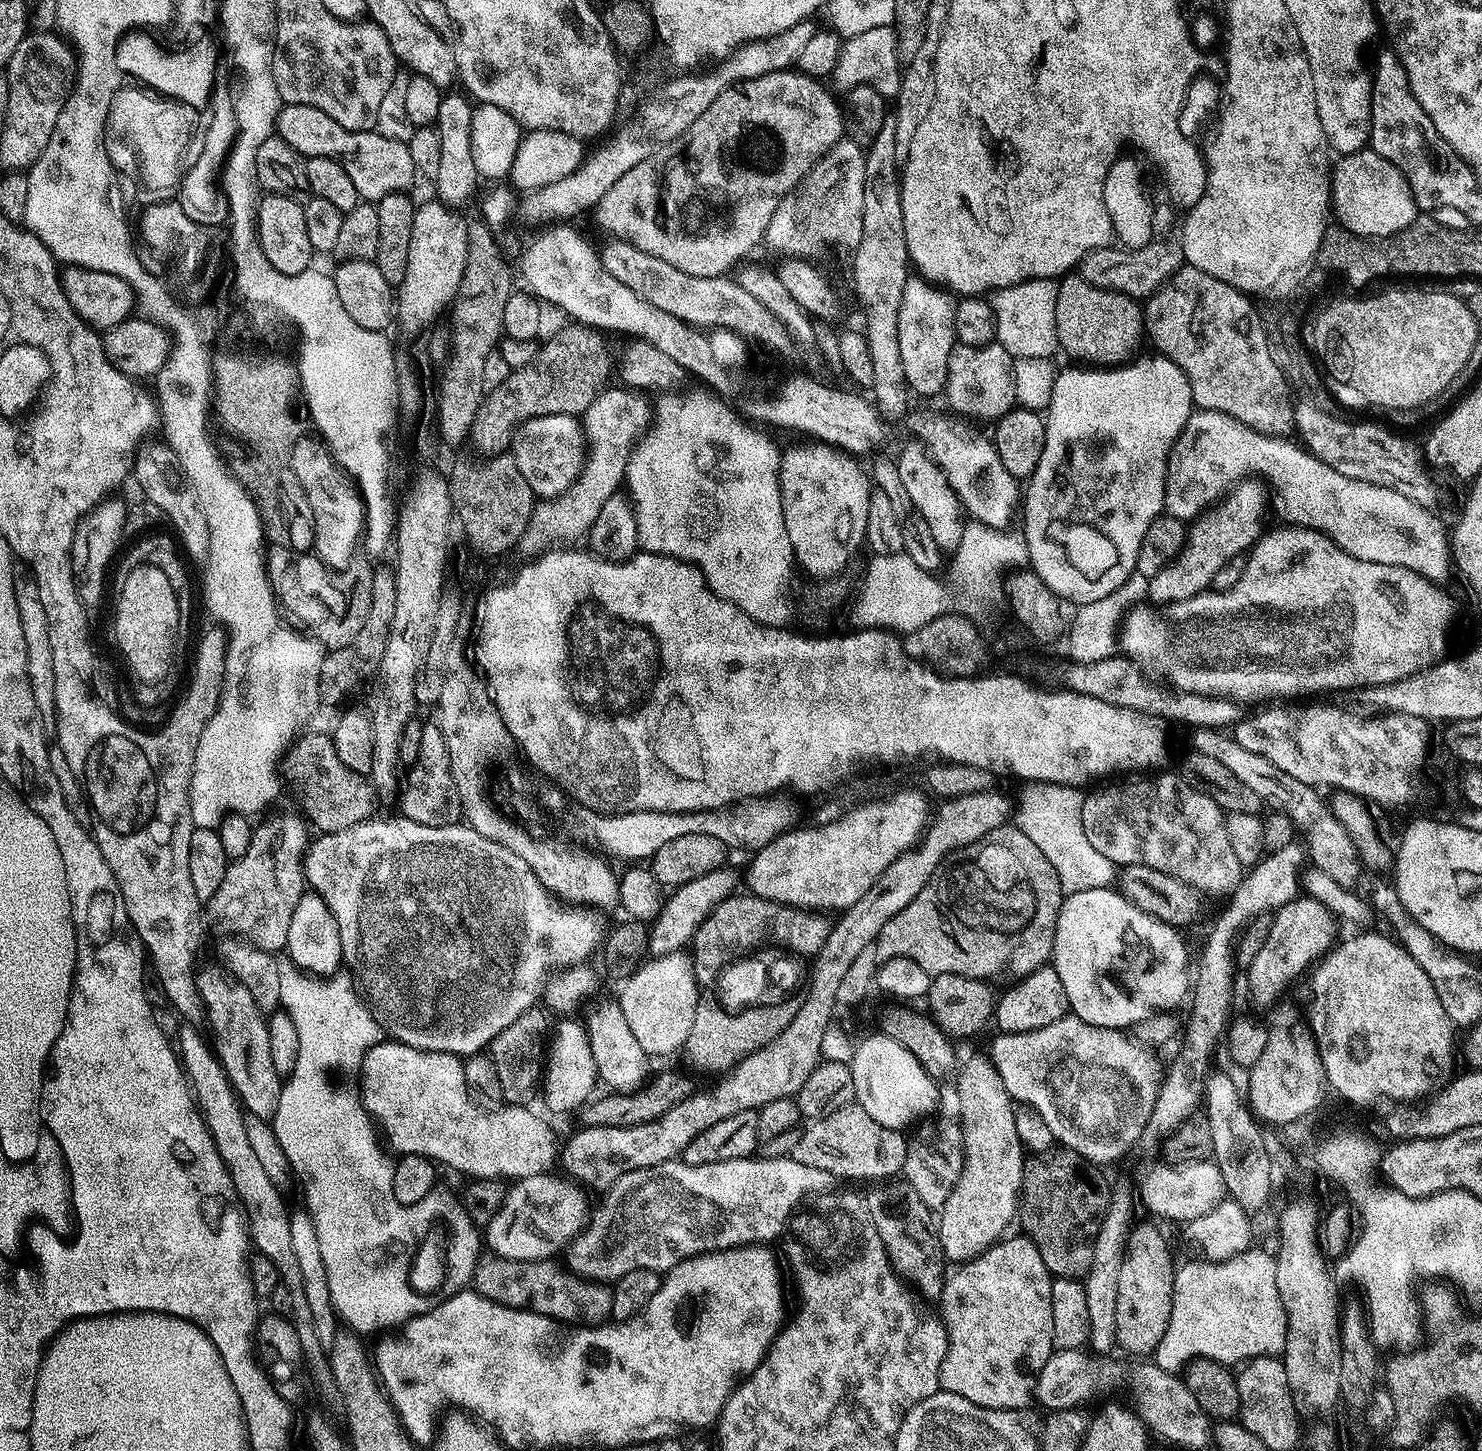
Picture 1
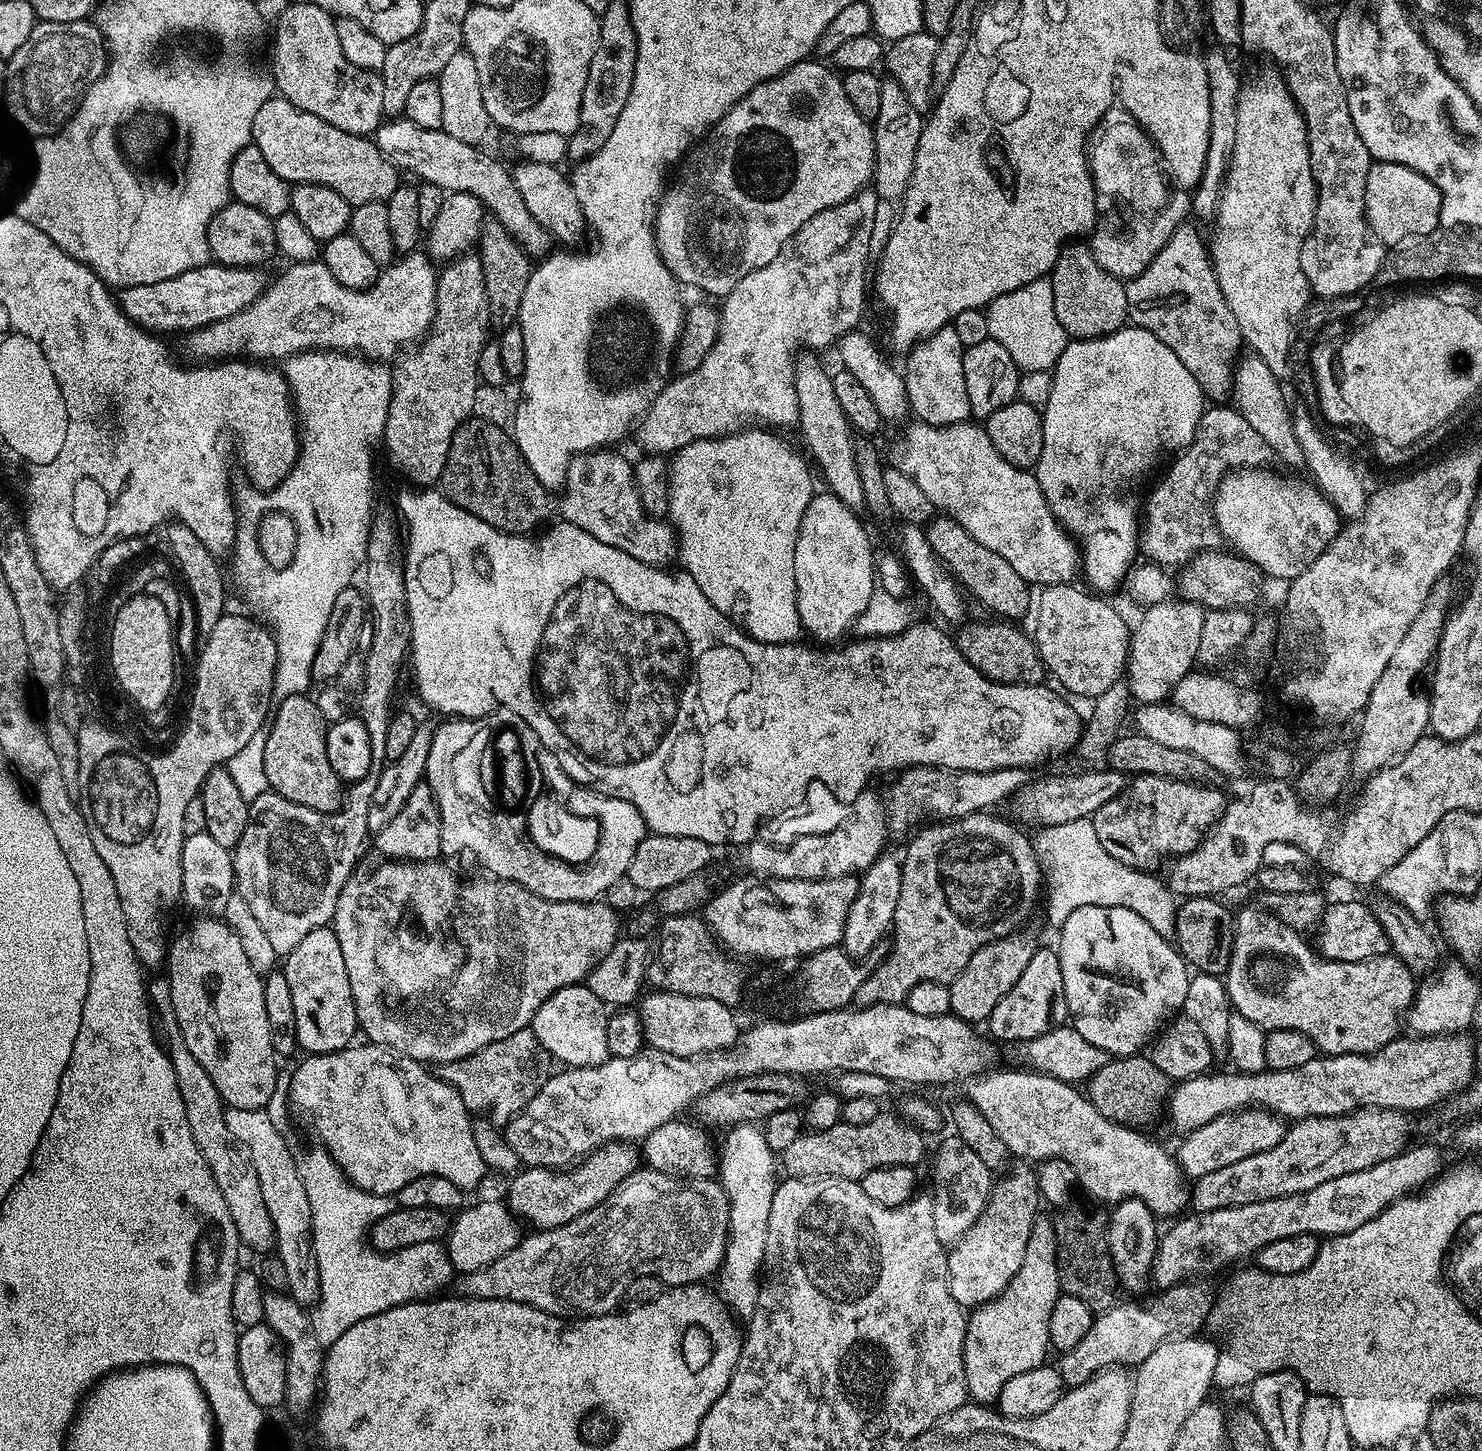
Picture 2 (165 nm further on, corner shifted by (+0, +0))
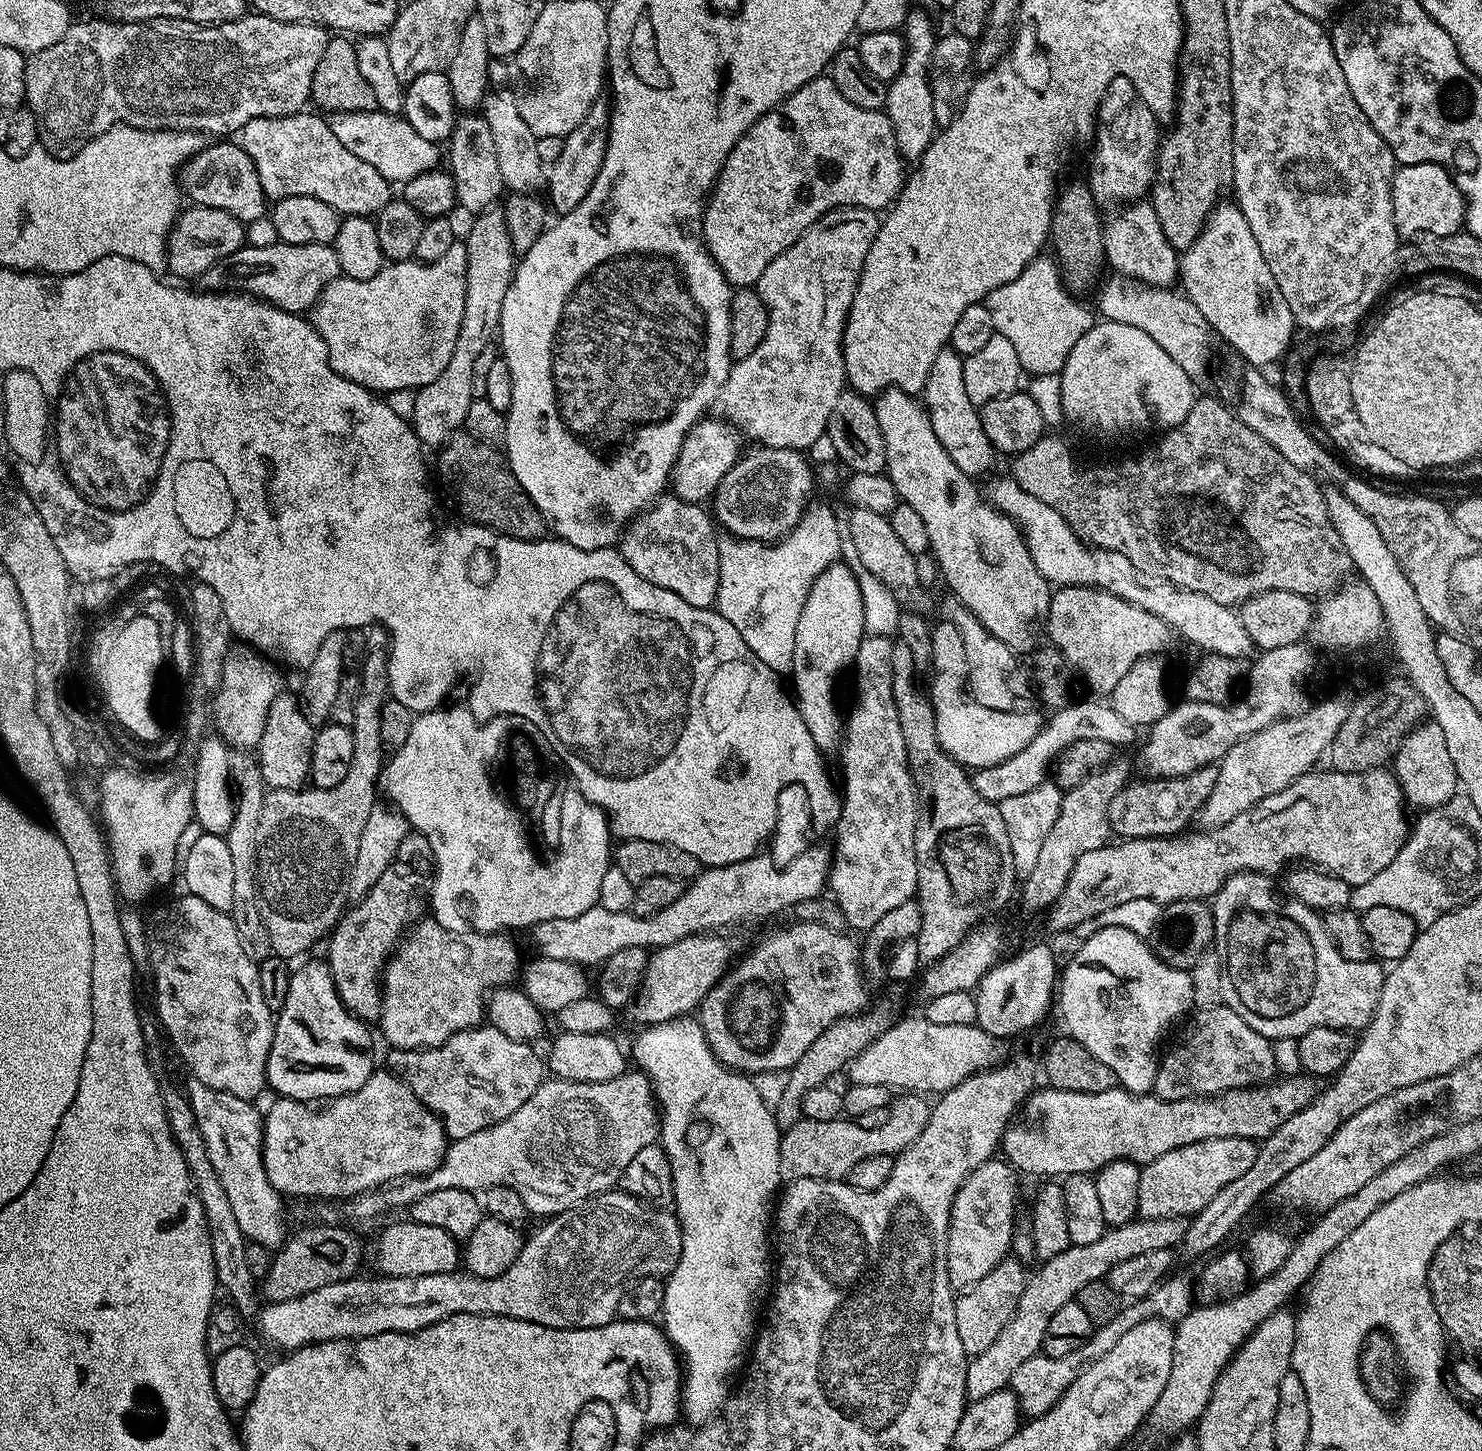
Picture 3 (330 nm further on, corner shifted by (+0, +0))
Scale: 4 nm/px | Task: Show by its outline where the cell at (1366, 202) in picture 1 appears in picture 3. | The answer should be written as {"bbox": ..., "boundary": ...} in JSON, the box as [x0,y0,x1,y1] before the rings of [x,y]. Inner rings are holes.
{"bbox":[1392,164,1465,238],"boundary":[[[1401,164],[1392,179],[1394,222],[1401,238],[1452,236],[1465,227],[1464,196],[1453,173],[1440,164]]]}

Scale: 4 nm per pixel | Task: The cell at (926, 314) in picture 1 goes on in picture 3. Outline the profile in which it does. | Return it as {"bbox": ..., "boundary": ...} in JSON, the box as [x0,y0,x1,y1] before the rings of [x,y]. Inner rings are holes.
{"bbox":[922,347,998,478],"boundary":[[[952,347],[943,348],[938,354],[938,358],[934,358],[934,366],[930,366],[930,370],[926,374],[922,403],[930,418],[930,426],[934,428],[934,434],[938,434],[938,442],[942,442],[946,454],[950,454],[950,458],[954,462],[954,466],[958,466],[958,470],[962,470],[969,478],[977,478],[976,476],[991,470],[992,463],[998,459],[998,453],[992,447],[990,438],[986,438],[986,430],[982,430],[978,405],[970,402],[969,396],[966,395],[964,357],[959,356]]]}

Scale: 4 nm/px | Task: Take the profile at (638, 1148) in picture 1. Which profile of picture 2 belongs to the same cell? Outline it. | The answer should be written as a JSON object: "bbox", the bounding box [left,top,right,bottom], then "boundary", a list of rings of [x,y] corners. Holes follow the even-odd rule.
{"bbox":[506,1142,640,1229],"boundary":[[[605,1142],[567,1170],[525,1167],[511,1177],[506,1203],[525,1225],[533,1224],[533,1229],[557,1228],[601,1204],[639,1166],[640,1152],[633,1143]]]}

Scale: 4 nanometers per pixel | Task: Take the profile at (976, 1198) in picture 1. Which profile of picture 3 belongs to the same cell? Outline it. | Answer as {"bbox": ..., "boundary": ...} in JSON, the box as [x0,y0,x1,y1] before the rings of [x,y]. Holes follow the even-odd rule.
{"bbox":[956,1258,1026,1354],"boundary":[[[1005,1258],[986,1278],[963,1293],[964,1297],[956,1300],[956,1321],[958,1322],[958,1338],[962,1338],[965,1353],[977,1354],[986,1350],[1000,1334],[1006,1322],[1014,1314],[1018,1306],[1018,1298],[1022,1298],[1026,1271],[1013,1258]]]}

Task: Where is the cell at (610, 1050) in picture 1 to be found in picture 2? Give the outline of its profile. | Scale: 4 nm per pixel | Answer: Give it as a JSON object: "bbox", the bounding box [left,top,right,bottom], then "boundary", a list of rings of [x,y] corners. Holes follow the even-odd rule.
{"bbox":[532,983,610,1068],"boundary":[[[583,983],[572,984],[558,990],[534,1014],[532,1033],[542,1042],[553,1061],[568,1068],[597,1068],[609,1059],[608,1018],[610,1012],[603,1000]]]}

